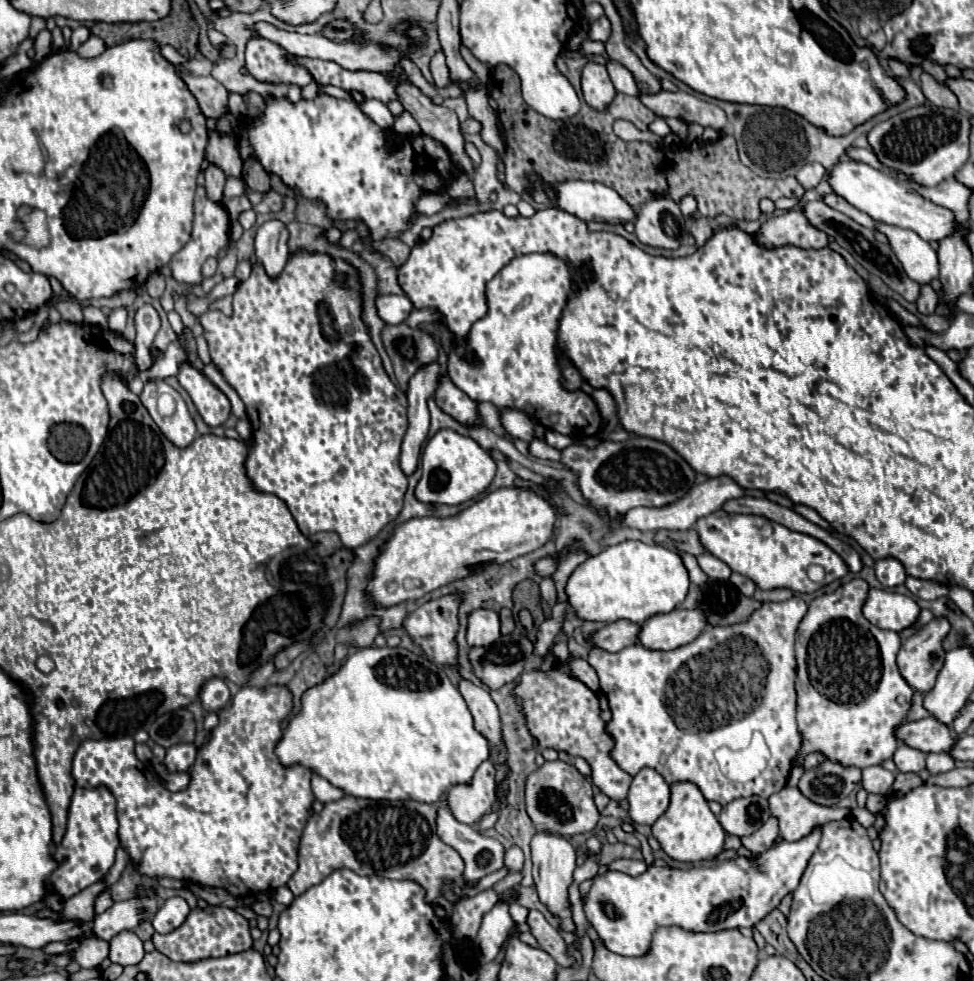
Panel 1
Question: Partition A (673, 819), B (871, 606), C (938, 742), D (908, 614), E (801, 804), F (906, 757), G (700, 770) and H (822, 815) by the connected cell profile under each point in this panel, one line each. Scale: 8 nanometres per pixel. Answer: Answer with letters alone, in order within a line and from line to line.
A
B D
C
E H
F
G

